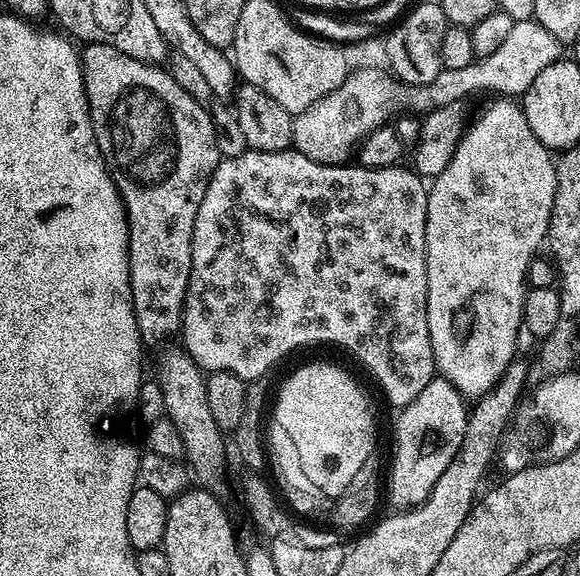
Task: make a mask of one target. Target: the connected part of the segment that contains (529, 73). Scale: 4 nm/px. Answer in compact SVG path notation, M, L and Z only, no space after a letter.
M534 19L518 20L511 26L511 34L507 34L499 50L474 59L472 64L463 66L463 70L442 68L435 82L412 85L408 89L409 104L414 113L424 114L456 104L462 99L460 96L469 96L472 92L495 92L491 94L501 98L521 98L544 68L562 56L563 46L555 34L547 34L547 30L543 30Z

